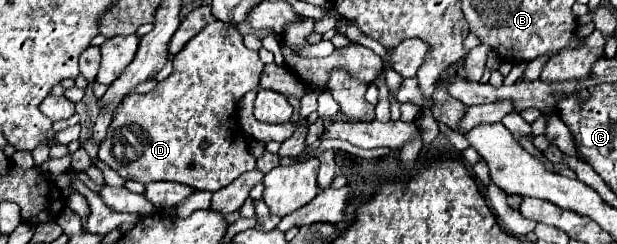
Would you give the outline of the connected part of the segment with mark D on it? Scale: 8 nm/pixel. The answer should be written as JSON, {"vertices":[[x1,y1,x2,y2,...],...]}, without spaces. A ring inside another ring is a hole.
{"vertices":[[214,20,174,56,174,70,164,82,148,94,126,98,122,112,112,118,98,158,122,178,142,184,168,180,210,192,228,186,256,166,236,118,236,102,248,90,260,88,262,70,262,60,244,46,238,28]]}

